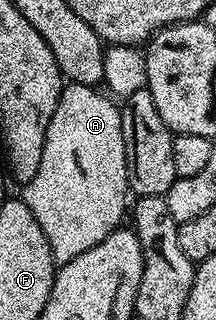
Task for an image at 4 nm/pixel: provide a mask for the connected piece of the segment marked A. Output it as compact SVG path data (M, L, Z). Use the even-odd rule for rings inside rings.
M71 81L65 82L58 97L58 106L50 125L46 125L46 145L42 145L42 165L29 183L23 184L22 198L34 213L34 221L42 225L46 241L50 241L50 253L57 264L74 261L78 253L94 249L98 241L106 241L110 232L117 230L125 222L126 208L130 203L128 185L128 158L126 141L122 133L122 111L115 107L113 96L100 92L99 86L91 87Z

